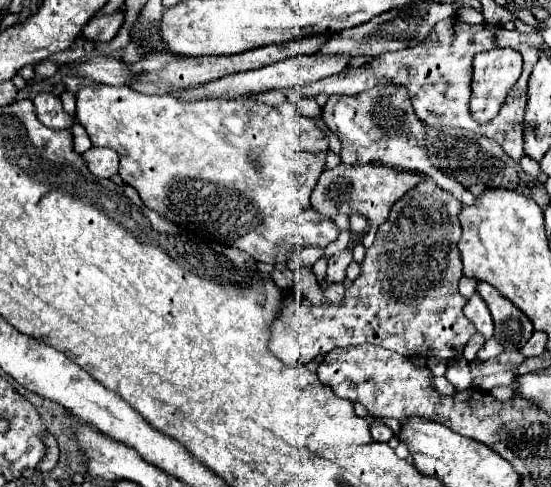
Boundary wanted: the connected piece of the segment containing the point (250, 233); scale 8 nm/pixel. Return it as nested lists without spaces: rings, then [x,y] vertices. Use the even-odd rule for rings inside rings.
[[[64,75],[62,83],[64,83],[66,91],[76,95],[76,119],[86,129],[92,145],[94,147],[112,147],[112,149],[116,149],[120,153],[120,175],[122,175],[124,183],[130,183],[140,193],[140,197],[144,199],[144,205],[148,205],[150,209],[162,213],[166,219],[174,221],[176,225],[190,227],[190,229],[196,229],[196,231],[206,231],[212,237],[216,237],[220,243],[230,245],[230,247],[238,247],[238,249],[250,253],[256,261],[264,261],[264,263],[286,261],[290,257],[290,253],[294,253],[300,247],[320,247],[320,249],[324,249],[326,245],[330,245],[332,241],[338,239],[338,235],[340,235],[338,225],[332,219],[328,219],[326,215],[320,215],[310,203],[310,195],[316,187],[316,179],[324,171],[326,155],[312,155],[312,151],[304,151],[294,141],[290,141],[288,135],[282,133],[282,117],[276,109],[272,109],[264,103],[258,103],[256,99],[180,101],[172,95],[160,95],[160,97],[158,95],[144,95],[144,93],[138,93],[138,91],[128,89],[128,87],[110,87],[110,85],[94,83],[90,79],[76,77],[76,75]],[[188,181],[208,183],[208,189],[182,189],[182,187],[186,187]]]

